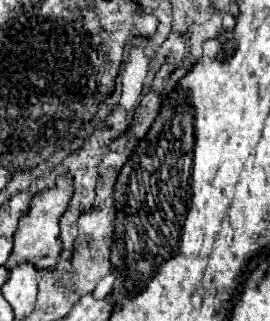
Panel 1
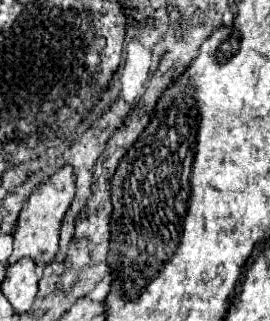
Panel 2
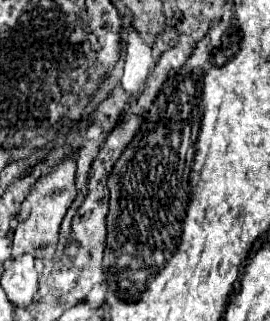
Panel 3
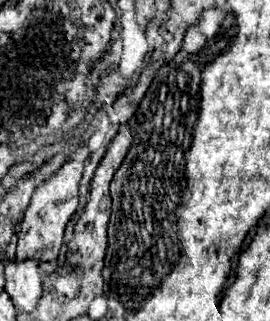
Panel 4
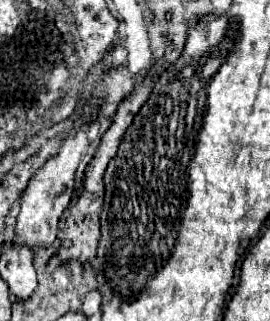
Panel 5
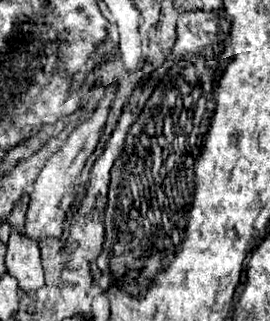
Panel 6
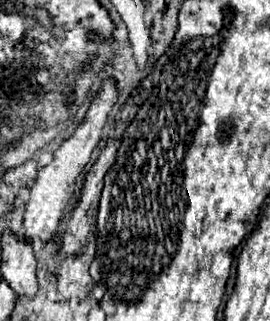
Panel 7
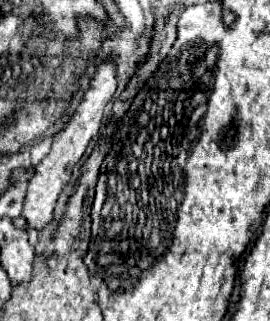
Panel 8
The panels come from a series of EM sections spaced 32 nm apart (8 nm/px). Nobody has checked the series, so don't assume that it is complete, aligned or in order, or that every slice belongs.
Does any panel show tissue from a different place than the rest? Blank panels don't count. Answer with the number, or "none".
none

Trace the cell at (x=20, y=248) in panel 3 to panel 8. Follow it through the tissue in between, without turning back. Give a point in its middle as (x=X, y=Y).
(x=50, y=177)

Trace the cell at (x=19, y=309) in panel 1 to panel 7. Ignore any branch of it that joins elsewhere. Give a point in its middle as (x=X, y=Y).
(x=19, y=262)

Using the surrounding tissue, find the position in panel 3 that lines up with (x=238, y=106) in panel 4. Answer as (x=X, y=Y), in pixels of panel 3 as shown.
(x=242, y=114)

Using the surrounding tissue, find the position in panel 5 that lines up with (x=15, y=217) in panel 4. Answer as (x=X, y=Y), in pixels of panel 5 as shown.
(x=11, y=209)

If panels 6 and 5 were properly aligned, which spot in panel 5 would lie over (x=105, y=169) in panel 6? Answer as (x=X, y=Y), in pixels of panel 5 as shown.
(x=97, y=171)

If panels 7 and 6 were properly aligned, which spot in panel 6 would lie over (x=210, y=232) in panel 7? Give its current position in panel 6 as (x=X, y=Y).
(x=221, y=238)

